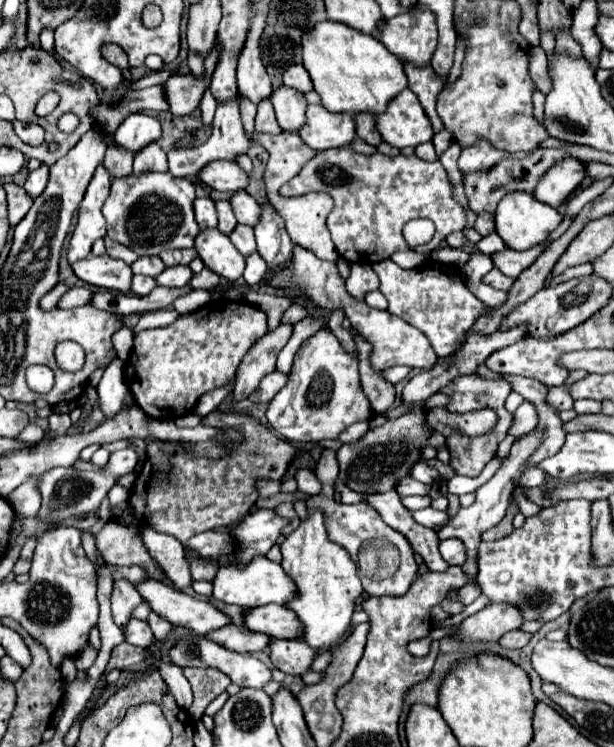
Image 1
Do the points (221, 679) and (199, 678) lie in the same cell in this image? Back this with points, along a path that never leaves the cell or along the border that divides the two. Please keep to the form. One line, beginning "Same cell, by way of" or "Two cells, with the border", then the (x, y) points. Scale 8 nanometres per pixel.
Same cell, by way of (210, 680)

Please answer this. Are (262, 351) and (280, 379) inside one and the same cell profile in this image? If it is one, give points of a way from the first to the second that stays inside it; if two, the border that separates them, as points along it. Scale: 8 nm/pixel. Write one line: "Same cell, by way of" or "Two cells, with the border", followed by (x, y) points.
Two cells, with the border (248, 398), (257, 389), (257, 384), (260, 384), (262, 377), (265, 377), (266, 375), (268, 375), (269, 372), (278, 369)

